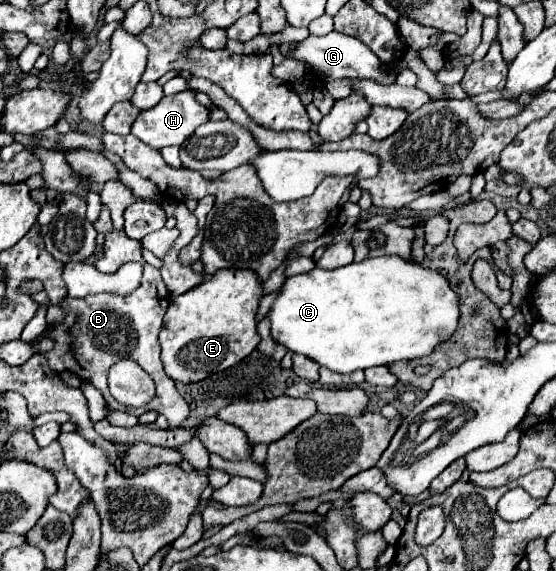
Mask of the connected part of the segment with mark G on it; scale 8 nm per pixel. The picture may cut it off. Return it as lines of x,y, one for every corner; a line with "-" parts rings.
330,32
326,36
310,36
294,48
294,56
302,62
308,62
314,72
326,80
340,80
340,78
370,78
374,82
390,84
396,80
396,74
390,68
384,68
378,58
374,58
374,52
358,42
358,38
342,34
342,32

